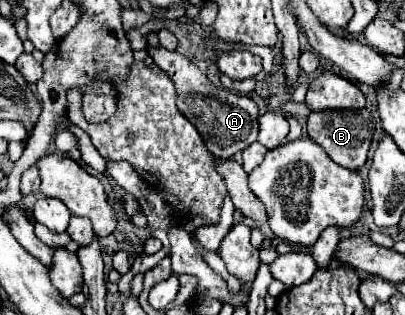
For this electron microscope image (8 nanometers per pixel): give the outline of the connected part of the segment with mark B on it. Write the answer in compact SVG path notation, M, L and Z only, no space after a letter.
M365 108L347 110L347 112L339 112L339 110L311 112L307 118L309 138L315 140L327 152L327 156L331 156L333 162L337 162L339 166L349 168L349 170L359 170L365 164L373 132L375 132L375 120Z

